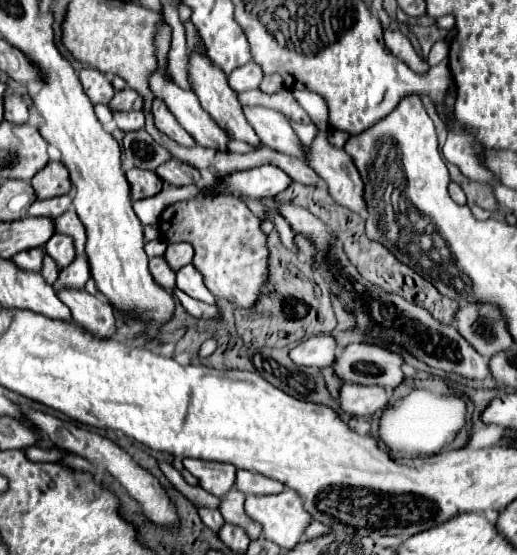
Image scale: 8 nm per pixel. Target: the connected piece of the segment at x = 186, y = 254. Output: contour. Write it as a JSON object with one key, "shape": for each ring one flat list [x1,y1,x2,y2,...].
{"shape":[[174,243,174,245,168,245,164,259,174,271,180,271,184,265,192,263,194,249,190,247,190,243]]}

